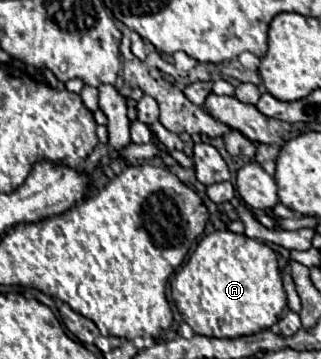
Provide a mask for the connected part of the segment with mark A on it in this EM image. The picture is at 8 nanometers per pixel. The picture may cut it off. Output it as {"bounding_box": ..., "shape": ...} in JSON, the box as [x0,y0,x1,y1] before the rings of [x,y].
{"bounding_box":[171,230,289,338],"shape":[[[217,230],[205,236],[171,280],[171,298],[195,334],[241,338],[271,328],[289,312],[275,252],[259,240]]]}

